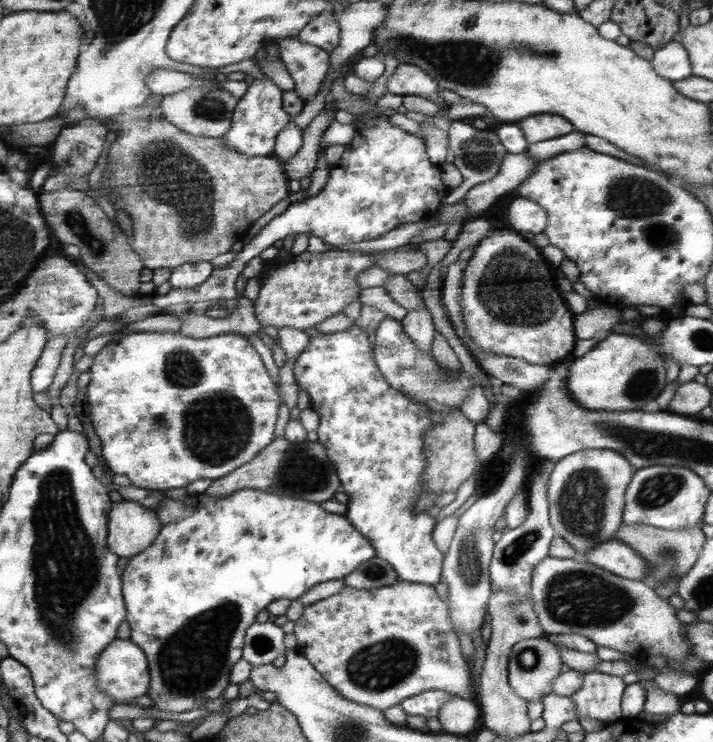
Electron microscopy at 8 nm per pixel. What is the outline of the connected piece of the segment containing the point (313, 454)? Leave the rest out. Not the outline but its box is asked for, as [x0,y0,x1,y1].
[205,438,341,503]

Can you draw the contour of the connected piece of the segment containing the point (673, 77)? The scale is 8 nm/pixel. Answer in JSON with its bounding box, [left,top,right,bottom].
[652,38,693,82]

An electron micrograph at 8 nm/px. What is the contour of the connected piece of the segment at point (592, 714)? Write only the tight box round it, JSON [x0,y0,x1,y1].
[570,671,626,724]

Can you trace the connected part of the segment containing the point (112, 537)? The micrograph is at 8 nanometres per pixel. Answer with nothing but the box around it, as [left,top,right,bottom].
[109,499,161,558]

